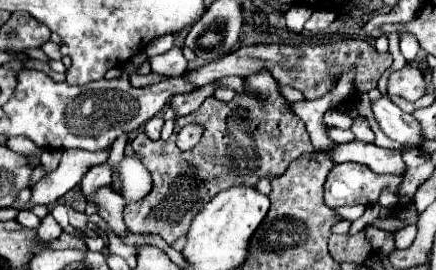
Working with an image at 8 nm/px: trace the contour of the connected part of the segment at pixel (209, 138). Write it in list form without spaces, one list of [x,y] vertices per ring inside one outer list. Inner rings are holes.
[[[263,71],[247,77],[245,81],[247,85],[251,85],[251,91],[259,91],[267,97],[265,105],[249,95],[235,95],[235,99],[229,103],[207,97],[197,111],[175,119],[175,133],[179,133],[181,127],[187,123],[201,123],[205,127],[199,145],[191,151],[177,149],[175,133],[169,141],[149,141],[143,131],[135,135],[131,147],[151,171],[153,191],[143,201],[125,207],[123,221],[127,225],[127,231],[157,233],[169,245],[173,245],[187,233],[193,217],[201,211],[201,207],[219,191],[229,189],[231,185],[255,187],[261,177],[273,179],[277,175],[283,175],[291,161],[314,151],[305,123],[289,109],[287,101],[279,97],[279,87],[273,77]],[[291,143],[295,143],[294,149],[289,149]]]

